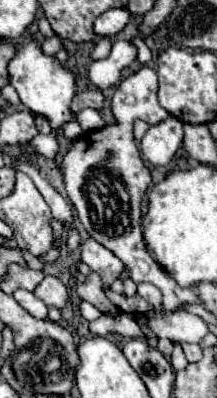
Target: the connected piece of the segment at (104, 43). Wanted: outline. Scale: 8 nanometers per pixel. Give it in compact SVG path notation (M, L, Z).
M102 37L96 44L91 57L94 61L99 59L105 59L109 55L112 49L112 42L107 37Z

